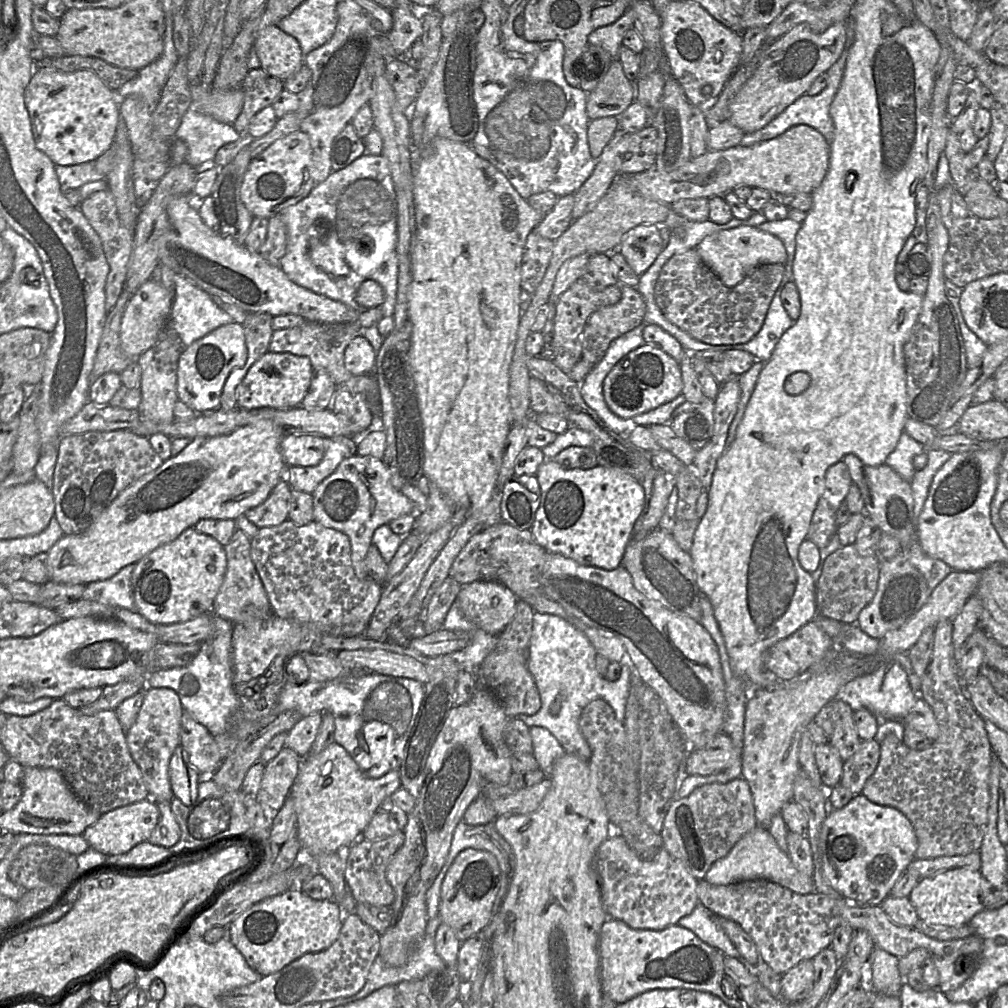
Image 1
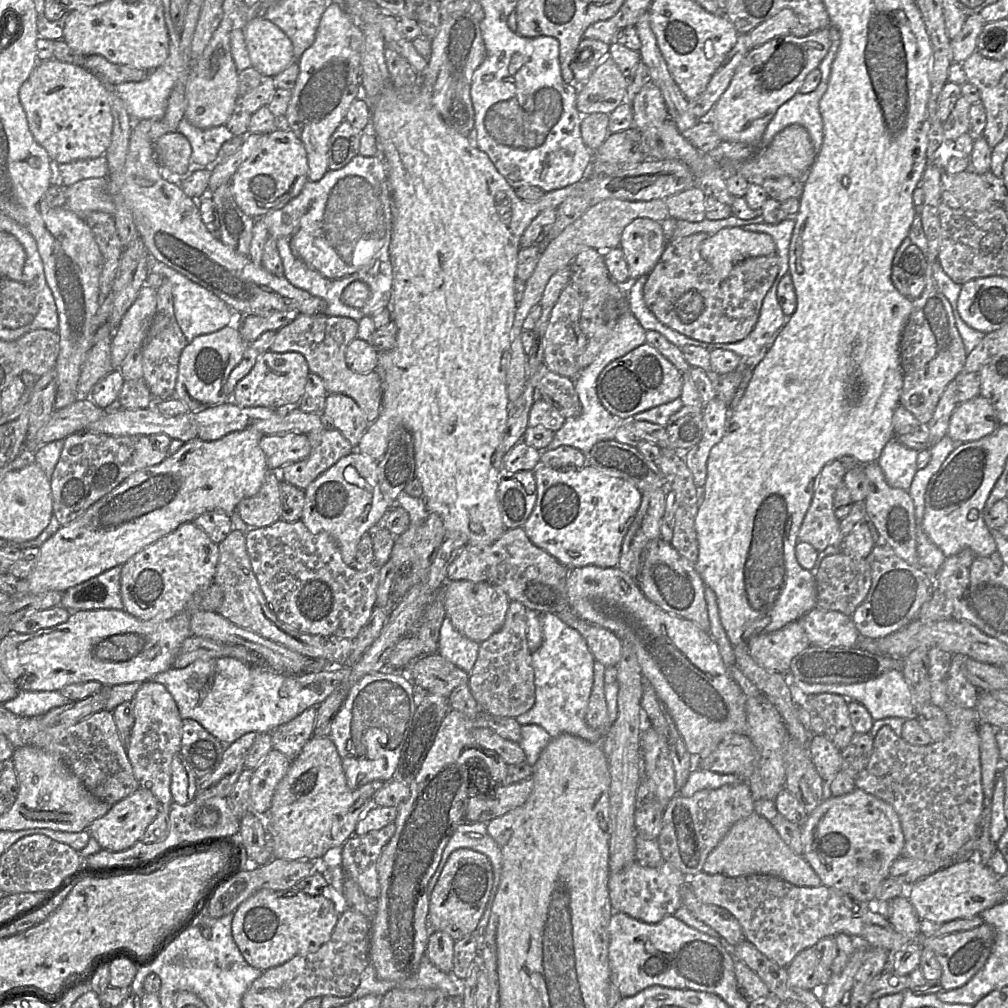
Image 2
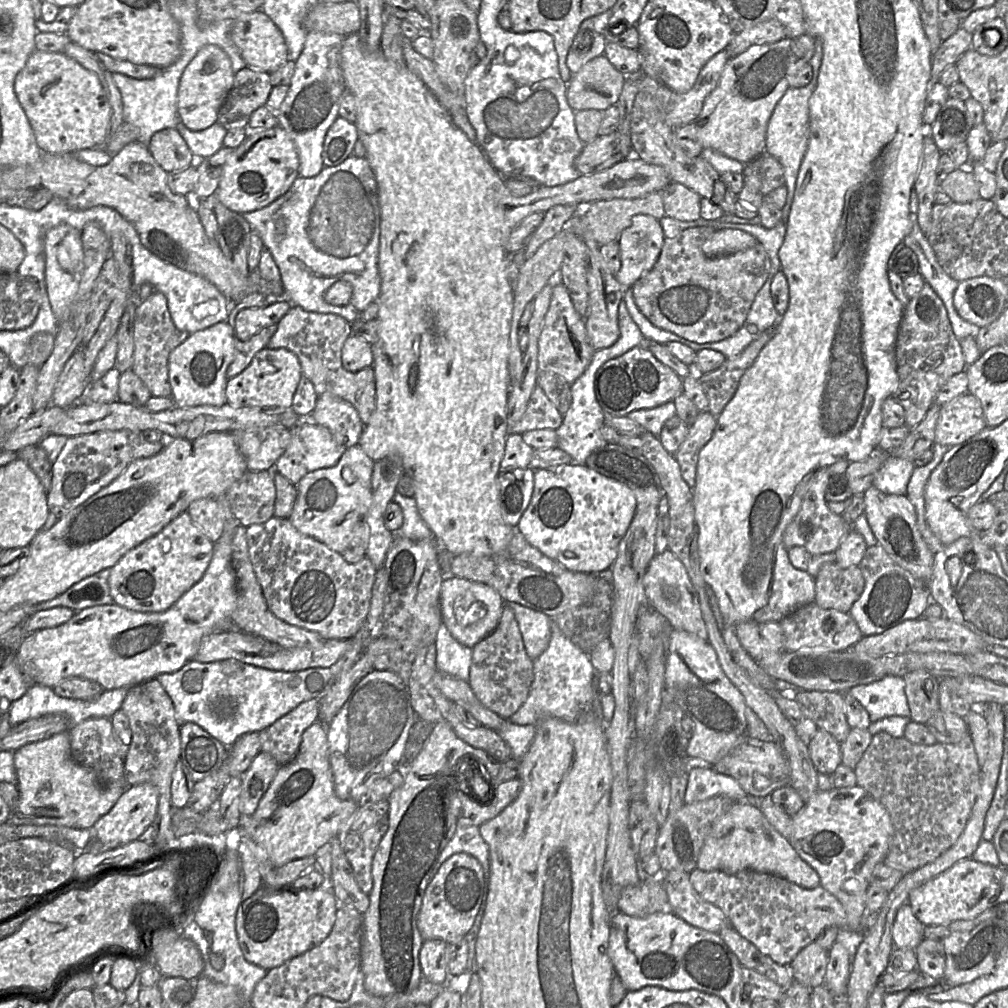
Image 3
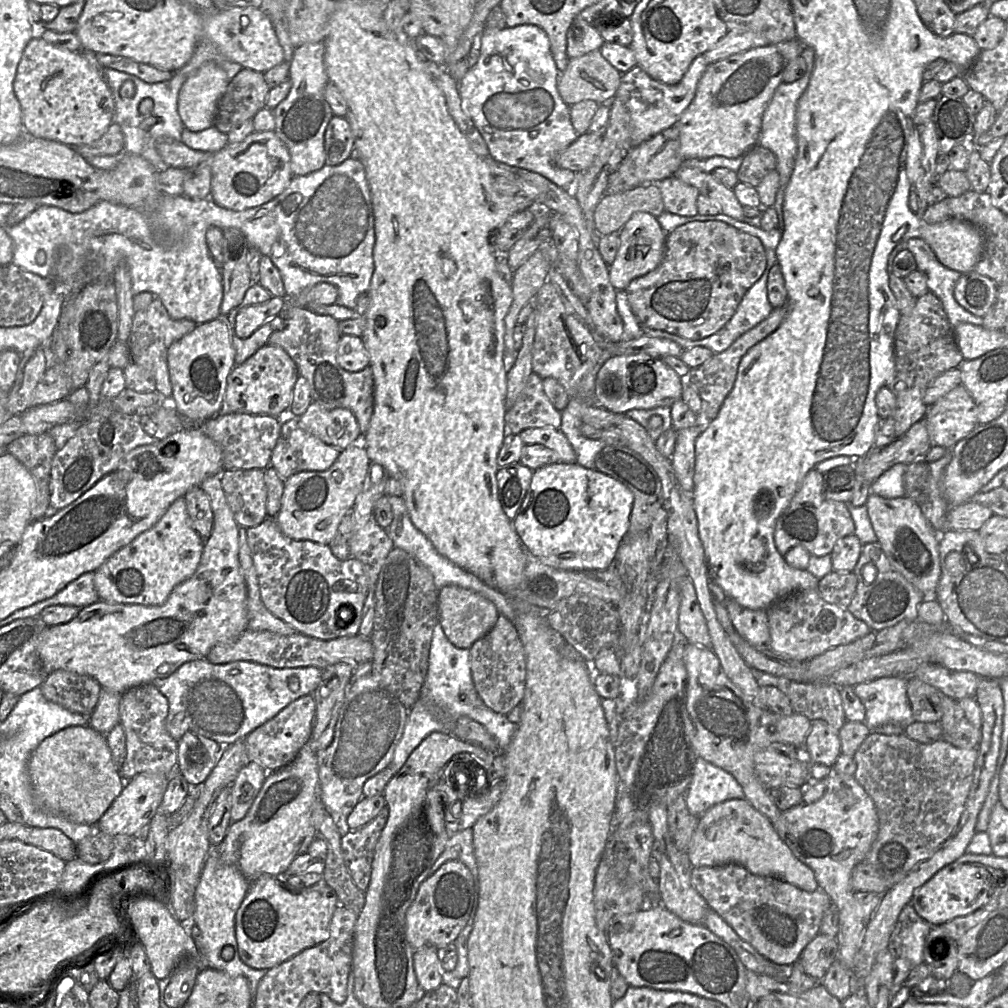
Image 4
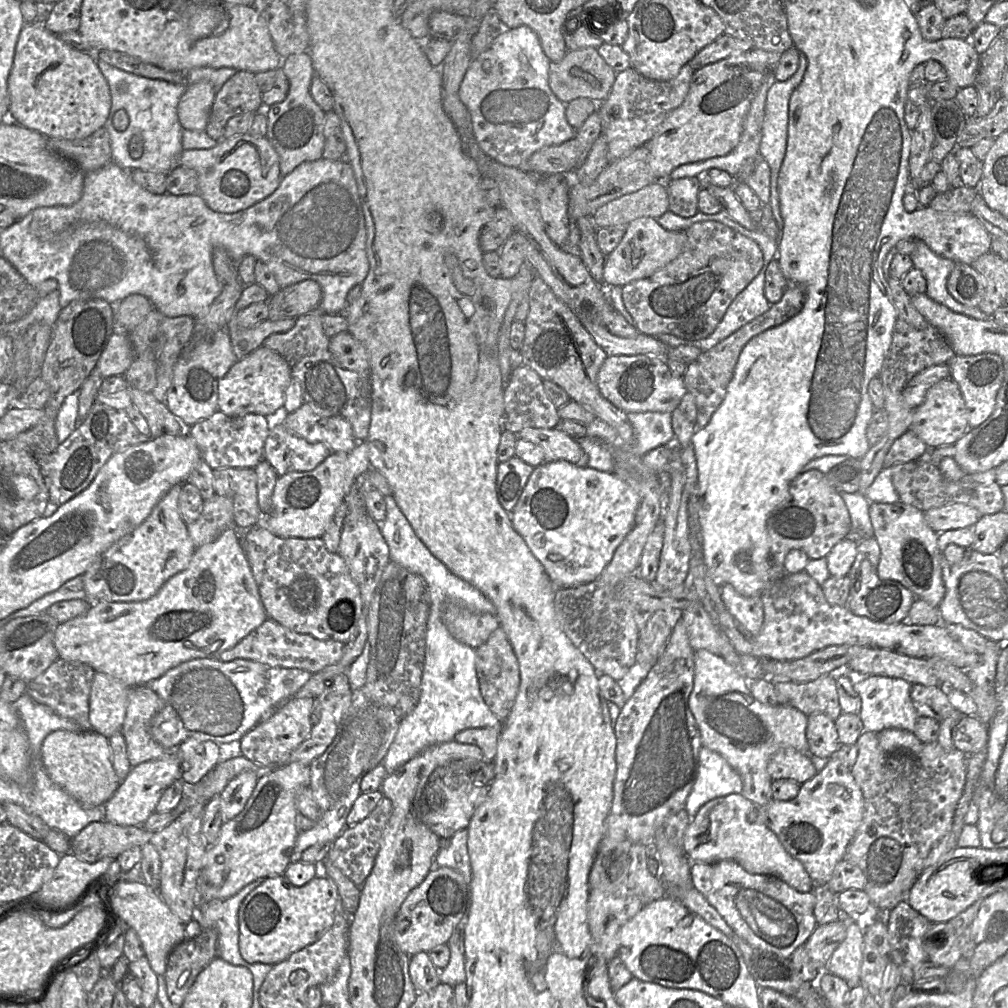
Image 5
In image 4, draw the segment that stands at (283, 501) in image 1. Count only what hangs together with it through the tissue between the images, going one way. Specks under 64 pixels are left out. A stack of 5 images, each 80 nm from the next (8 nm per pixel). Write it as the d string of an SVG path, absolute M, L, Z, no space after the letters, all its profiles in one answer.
M223 470L219 477L228 505L239 527L254 527L267 518L264 470Z

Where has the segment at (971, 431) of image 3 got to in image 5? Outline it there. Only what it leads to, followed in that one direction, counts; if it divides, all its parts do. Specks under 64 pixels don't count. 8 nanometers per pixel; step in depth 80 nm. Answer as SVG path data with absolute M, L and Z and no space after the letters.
M951 378L940 380L931 386L923 402L913 409L912 422L909 427L929 449L955 444L970 428L969 412L961 391Z

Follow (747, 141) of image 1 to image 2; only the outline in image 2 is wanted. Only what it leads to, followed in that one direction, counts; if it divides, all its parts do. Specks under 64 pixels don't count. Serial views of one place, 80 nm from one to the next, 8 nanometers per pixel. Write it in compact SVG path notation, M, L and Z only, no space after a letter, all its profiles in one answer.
M831 28L831 41L831 47L819 66L821 72L820 84L810 93L797 92L778 108L762 136L760 149L766 148L775 135L786 127L799 124L809 132L815 152L820 150L824 129L819 103L827 90L831 66L840 44L839 34L834 28Z

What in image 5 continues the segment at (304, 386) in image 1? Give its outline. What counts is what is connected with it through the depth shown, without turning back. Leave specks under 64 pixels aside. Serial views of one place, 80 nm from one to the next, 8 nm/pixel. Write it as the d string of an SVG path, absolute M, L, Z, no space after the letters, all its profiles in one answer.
M261 346L242 359L237 360L218 385L218 410L228 416L260 414L272 420L272 424L282 421L287 413L284 410L285 392L292 381L287 361L275 350Z

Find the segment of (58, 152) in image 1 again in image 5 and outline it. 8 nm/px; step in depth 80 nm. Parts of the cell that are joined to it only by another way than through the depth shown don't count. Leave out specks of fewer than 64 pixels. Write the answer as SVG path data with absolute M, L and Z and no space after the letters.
M38 22L22 28L7 84L9 118L46 138L84 139L104 127L112 107L110 87L94 57L69 46Z

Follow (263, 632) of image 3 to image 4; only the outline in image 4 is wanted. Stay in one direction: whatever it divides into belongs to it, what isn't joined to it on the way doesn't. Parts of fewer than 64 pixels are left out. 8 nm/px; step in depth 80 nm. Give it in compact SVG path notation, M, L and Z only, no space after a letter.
M239 528L239 562L247 586L247 630L270 631L281 635L299 633L294 627L272 614L261 599L260 586L247 539L247 528Z

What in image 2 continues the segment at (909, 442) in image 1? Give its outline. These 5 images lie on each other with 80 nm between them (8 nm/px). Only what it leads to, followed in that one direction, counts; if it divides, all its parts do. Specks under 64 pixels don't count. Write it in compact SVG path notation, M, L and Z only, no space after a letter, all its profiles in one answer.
M895 438L884 446L877 464L891 487L909 490L918 470L916 463L918 452L904 446Z

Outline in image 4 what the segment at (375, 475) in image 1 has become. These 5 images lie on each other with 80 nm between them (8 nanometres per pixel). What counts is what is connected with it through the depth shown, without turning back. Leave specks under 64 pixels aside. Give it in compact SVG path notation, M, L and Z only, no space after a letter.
M356 443L342 450L329 469L301 471L285 479L281 508L273 517L282 533L295 540L329 544L336 536L344 515L353 510L370 464L364 445Z

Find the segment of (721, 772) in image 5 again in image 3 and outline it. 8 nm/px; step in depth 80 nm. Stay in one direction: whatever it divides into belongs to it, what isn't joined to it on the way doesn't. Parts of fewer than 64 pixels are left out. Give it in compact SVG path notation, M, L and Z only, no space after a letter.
M691 766L688 773L685 804L718 795L748 802L748 794L735 778L716 771L712 766Z

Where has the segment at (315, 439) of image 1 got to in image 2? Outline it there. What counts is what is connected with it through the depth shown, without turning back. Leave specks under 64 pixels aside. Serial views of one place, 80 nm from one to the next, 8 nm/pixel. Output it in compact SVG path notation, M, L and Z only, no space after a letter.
M295 432L263 435L260 447L269 470L278 472L286 464L307 458L311 452L308 436Z

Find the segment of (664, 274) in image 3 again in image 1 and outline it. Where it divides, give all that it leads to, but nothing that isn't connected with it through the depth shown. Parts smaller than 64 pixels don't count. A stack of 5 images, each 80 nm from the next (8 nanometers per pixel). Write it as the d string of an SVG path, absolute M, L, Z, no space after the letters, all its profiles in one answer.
M692 248L673 255L664 264L654 287L654 299L665 318L693 338L712 345L744 344L761 329L784 272L783 264L763 264L736 286L727 287Z

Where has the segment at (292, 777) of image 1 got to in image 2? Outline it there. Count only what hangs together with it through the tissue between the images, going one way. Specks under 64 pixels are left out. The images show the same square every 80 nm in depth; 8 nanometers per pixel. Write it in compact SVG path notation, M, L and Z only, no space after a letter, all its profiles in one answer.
M271 750L254 770L250 781L250 811L264 815L271 807L276 787L287 774L291 761L280 751Z

